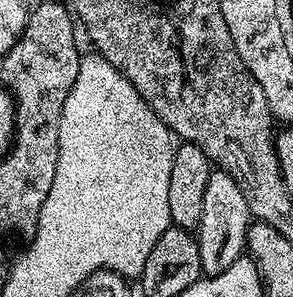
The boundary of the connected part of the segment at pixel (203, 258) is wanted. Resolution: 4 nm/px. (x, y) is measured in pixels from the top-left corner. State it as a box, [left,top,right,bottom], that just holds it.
[195,170,252,276]

